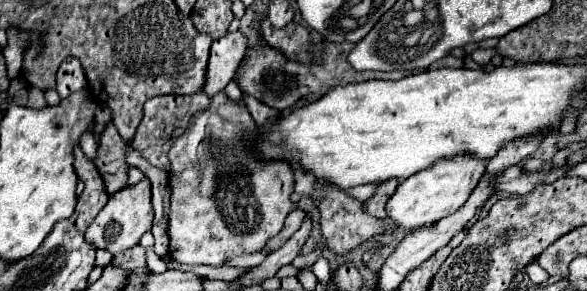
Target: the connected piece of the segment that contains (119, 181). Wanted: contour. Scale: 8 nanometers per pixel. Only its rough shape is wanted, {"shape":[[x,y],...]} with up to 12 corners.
{"shape":[[113,123],[100,135],[94,165],[112,195],[128,179],[126,141]]}

